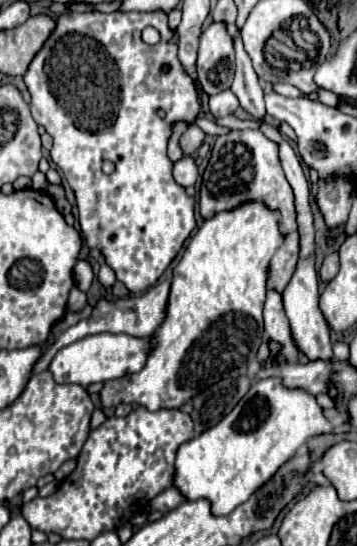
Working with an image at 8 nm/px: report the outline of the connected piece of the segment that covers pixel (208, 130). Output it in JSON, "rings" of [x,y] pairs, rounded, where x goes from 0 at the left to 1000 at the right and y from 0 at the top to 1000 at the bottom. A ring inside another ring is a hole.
{"rings":[[[549,216],[535,227],[552,229],[580,247],[613,249],[636,245],[647,240],[647,236],[636,236],[636,233],[611,231],[597,220],[580,216]]]}

